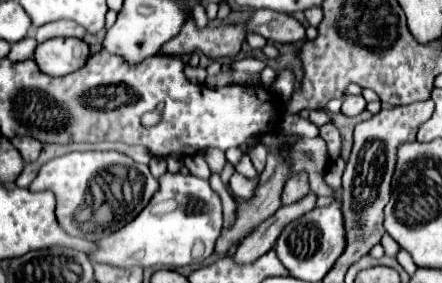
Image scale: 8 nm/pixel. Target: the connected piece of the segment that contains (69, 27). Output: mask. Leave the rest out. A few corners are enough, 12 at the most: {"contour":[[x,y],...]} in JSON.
{"contour":[[58,20],[36,30],[36,40],[56,36],[84,38],[86,30],[72,20]]}

